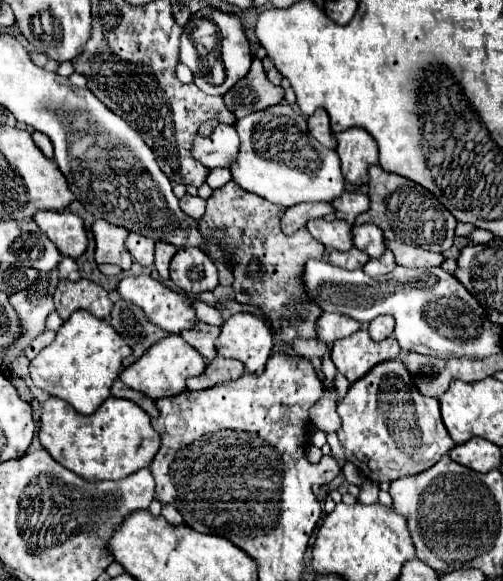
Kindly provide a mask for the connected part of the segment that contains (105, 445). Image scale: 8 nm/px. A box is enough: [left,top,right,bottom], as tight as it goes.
[39,396,161,480]

